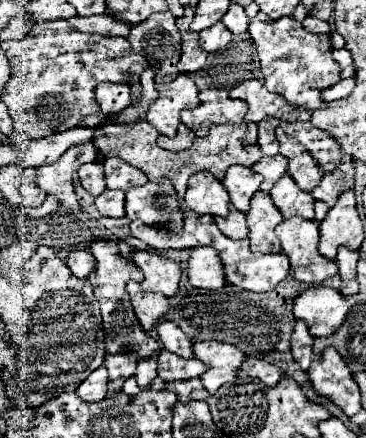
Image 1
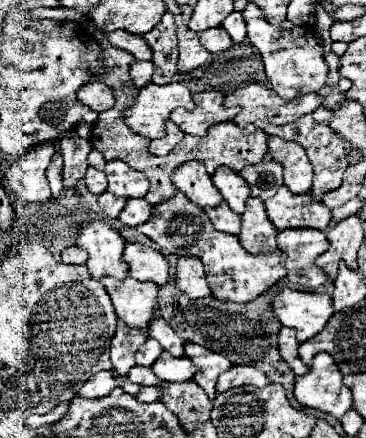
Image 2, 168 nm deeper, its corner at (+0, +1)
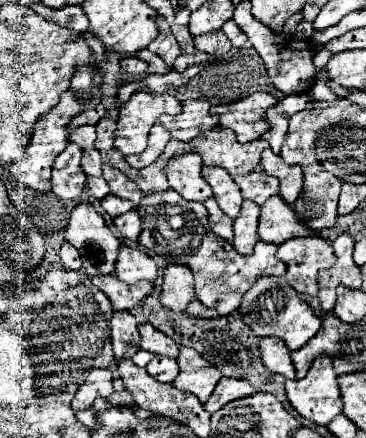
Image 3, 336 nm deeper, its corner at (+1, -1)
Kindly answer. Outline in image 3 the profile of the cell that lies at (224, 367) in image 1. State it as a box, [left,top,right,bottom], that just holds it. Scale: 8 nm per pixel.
[172,346,222,404]

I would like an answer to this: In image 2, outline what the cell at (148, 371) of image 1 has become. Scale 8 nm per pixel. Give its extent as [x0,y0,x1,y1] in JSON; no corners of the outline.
[135,338,163,368]

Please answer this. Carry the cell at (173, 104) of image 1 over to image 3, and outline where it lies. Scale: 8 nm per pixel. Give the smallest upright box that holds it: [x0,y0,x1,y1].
[114,92,182,154]

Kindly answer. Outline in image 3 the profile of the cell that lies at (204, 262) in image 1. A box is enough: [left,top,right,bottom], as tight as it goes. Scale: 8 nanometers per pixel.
[160,264,194,312]

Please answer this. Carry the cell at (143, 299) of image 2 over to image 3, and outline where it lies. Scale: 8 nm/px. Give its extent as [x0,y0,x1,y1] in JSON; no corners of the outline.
[90,274,152,312]

